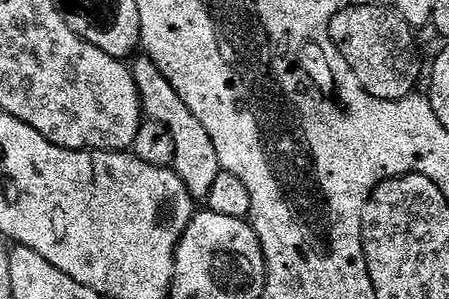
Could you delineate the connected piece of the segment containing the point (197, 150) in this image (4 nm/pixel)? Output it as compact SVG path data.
M147 57L139 58L131 60L130 70L140 94L143 114L151 122L163 128L172 139L173 161L171 168L175 171L176 176L184 182L193 200L207 200L210 185L214 185L214 181L221 173L220 162L214 153L214 145L210 141L206 129L202 129L202 125L194 117L194 113L190 113L190 109L184 104L180 94L170 85L170 81L166 81L166 77L160 72L158 65L154 65L154 61Z

